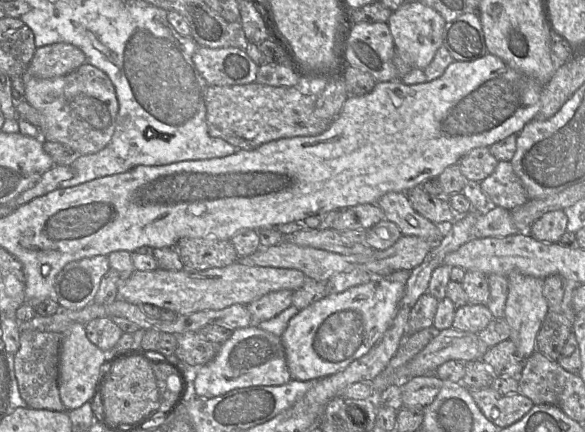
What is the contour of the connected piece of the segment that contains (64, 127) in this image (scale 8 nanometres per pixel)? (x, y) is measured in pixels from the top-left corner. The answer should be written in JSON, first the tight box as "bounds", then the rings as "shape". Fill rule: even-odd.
{"bounds":[23,63,118,155],"shape":[[[85,63],[76,70],[55,78],[43,79],[26,71],[23,75],[24,99],[42,115],[39,137],[63,143],[81,155],[99,152],[110,142],[118,114],[118,99],[108,75]]]}

